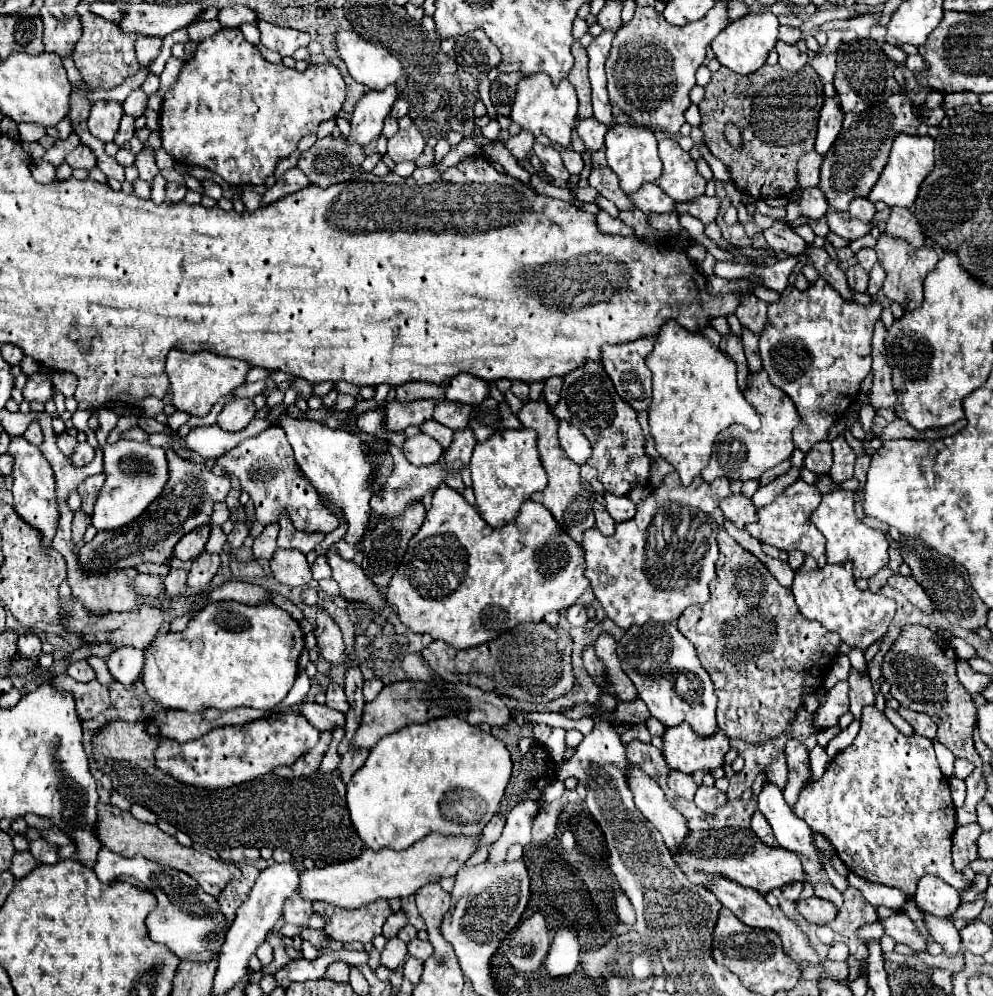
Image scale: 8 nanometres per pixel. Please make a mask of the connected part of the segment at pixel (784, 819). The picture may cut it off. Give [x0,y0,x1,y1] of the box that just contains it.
[759,784,849,876]

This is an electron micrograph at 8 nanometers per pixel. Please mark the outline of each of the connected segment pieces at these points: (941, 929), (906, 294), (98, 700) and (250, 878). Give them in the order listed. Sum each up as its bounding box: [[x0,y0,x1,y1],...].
[[925,914,961,956],[875,234,939,310],[55,674,109,720],[217,864,261,926]]

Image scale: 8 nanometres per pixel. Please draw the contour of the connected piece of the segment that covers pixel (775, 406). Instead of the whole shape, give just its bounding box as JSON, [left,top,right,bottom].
[701,370,801,482]

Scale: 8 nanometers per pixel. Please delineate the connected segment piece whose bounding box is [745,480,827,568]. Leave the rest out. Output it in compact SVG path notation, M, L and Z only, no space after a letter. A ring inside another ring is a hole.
M799 480L799 482L791 484L787 490L783 490L769 506L757 510L759 522L755 526L745 526L745 530L751 536L755 536L757 540L761 540L763 544L771 544L779 550L785 550L785 552L801 550L801 552L813 556L817 560L817 564L823 568L827 564L827 560L825 560L825 538L809 520L811 512L819 506L819 502L821 502L819 490L805 484L803 480Z

